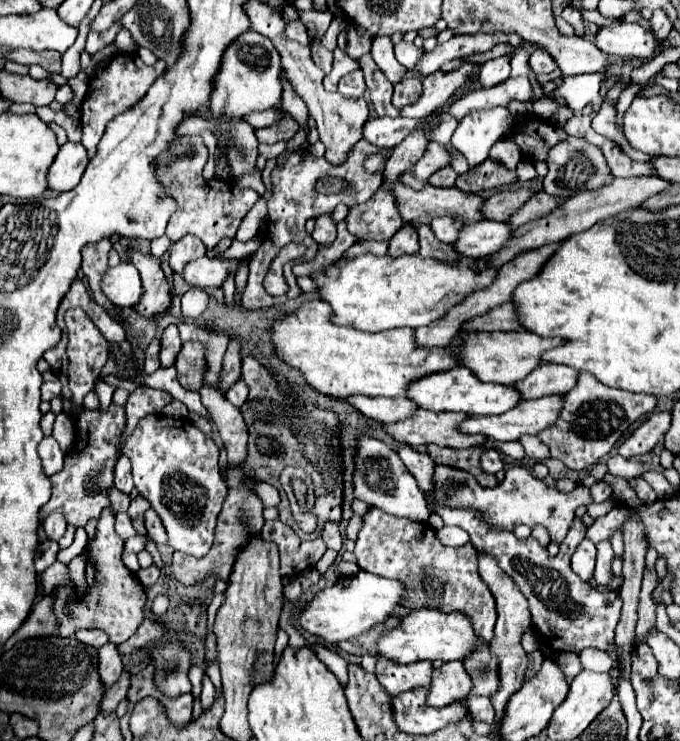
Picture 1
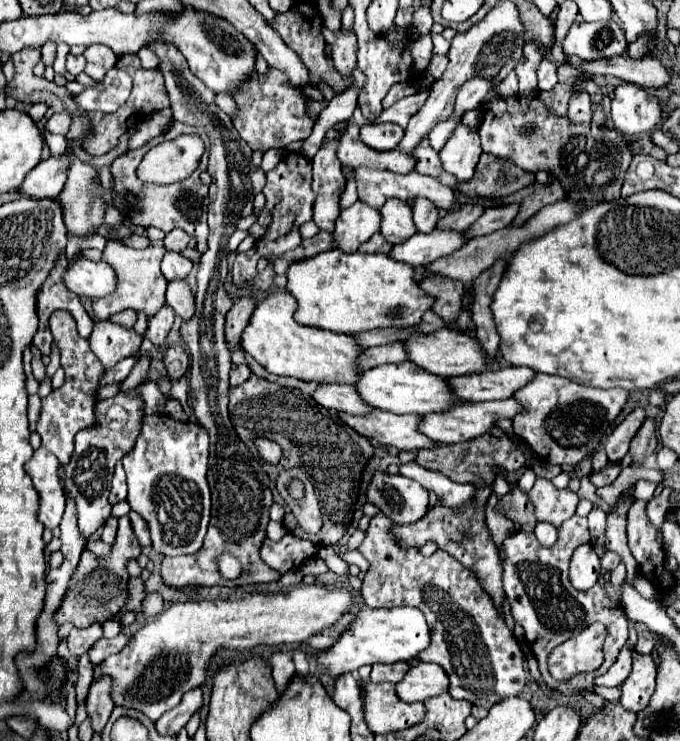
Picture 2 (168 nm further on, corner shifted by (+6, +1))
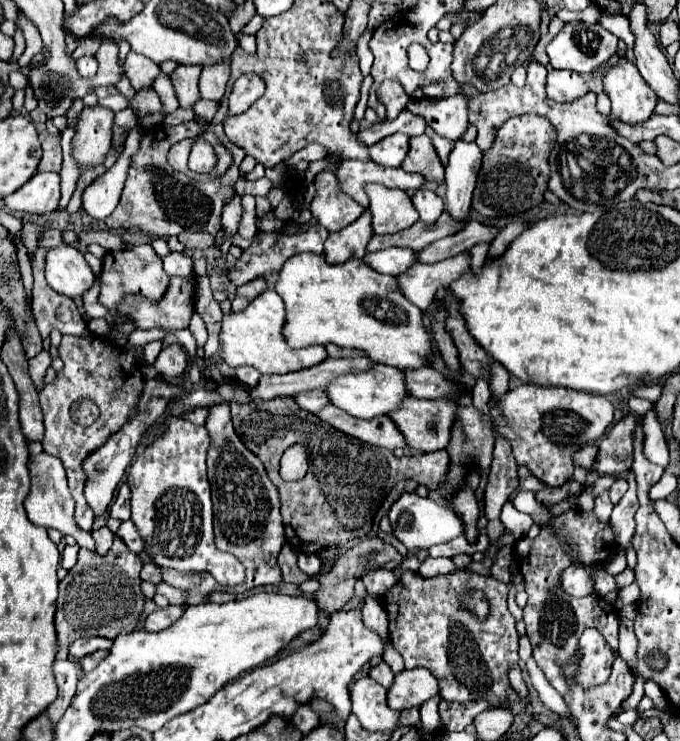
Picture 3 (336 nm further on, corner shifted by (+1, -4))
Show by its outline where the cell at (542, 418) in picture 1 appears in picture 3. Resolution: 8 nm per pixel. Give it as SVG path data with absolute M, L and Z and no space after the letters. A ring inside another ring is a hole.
M409 397L409 399L405 399L405 403L401 403L401 411L393 411L393 415L387 415L387 417L391 417L393 423L397 425L397 429L403 433L407 447L417 449L421 453L431 453L431 451L445 449L449 445L455 409L457 409L457 405L447 399L429 401L429 399ZM429 423L435 423L435 431L433 431L433 427L429 427Z

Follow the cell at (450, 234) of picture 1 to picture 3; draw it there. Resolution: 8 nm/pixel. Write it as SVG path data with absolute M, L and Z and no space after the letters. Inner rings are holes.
M421 189L421 191L415 191L413 197L411 197L415 209L419 211L419 217L423 223L435 223L439 219L439 215L443 213L443 199L437 197L435 191L427 191L427 189Z

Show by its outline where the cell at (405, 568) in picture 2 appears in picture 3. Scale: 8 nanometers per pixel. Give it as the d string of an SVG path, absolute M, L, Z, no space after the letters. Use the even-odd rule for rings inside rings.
M395 569L399 583L385 593L383 607L389 615L389 635L393 647L405 659L405 667L425 667L439 683L439 695L445 701L477 701L487 699L491 703L509 699L511 713L519 715L525 705L519 703L517 693L507 679L509 663L517 663L519 635L515 631L515 619L507 609L509 587L493 577L483 577L469 571L455 571L439 577L421 577L415 571ZM463 589L481 589L491 603L491 613L485 621L465 613L459 607L457 593Z

